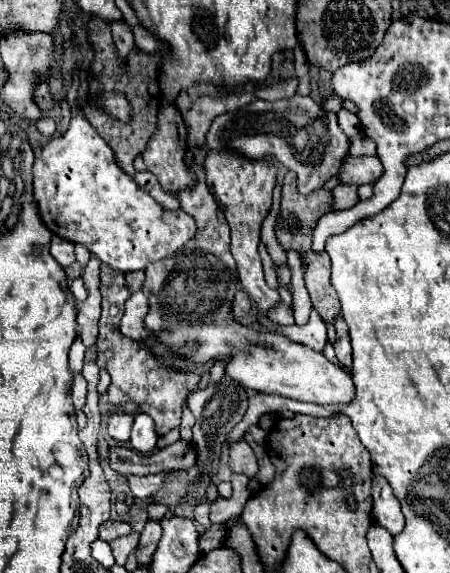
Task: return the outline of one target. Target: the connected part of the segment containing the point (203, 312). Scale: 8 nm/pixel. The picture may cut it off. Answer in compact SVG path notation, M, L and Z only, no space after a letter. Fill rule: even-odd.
M202 178L194 188L184 188L176 196L180 208L196 220L198 232L182 252L146 266L142 292L148 298L148 314L144 318L144 328L158 336L160 342L170 342L174 340L172 336L184 336L180 342L170 342L170 350L176 356L192 358L196 364L228 360L224 366L226 376L244 388L312 404L350 402L354 396L352 376L328 362L322 352L314 352L308 346L296 344L274 332L256 332L254 328L232 320L238 272L230 254L230 230L224 212Z

